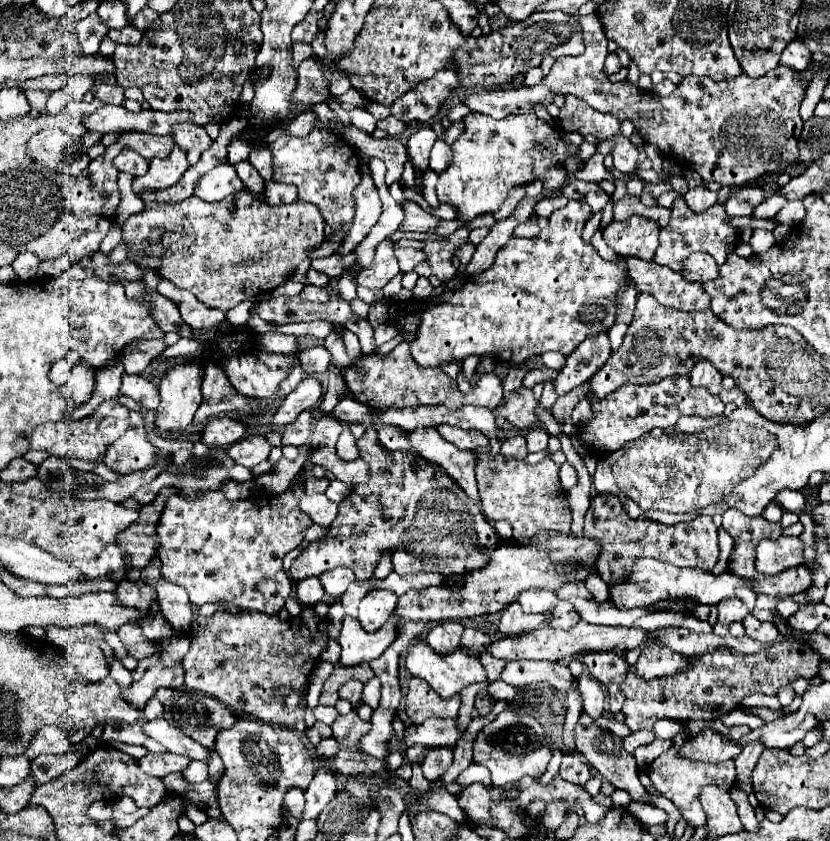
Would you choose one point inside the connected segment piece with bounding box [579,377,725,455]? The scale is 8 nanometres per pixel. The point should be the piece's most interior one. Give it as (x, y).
(633, 410)

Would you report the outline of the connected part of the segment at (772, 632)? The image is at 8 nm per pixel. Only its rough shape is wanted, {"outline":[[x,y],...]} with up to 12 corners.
{"outline":[[753,615],[743,619],[751,639],[769,643],[781,639],[773,623],[763,623]]}

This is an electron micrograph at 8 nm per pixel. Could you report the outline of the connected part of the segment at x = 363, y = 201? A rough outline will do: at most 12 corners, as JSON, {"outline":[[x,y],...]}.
{"outline":[[369,173],[355,189],[355,221],[337,249],[349,255],[381,217]]}

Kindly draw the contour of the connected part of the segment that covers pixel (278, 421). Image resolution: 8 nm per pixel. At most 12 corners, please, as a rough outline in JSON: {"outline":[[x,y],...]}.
{"outline":[[305,377],[283,399],[273,425],[293,423],[321,401],[321,381]]}

